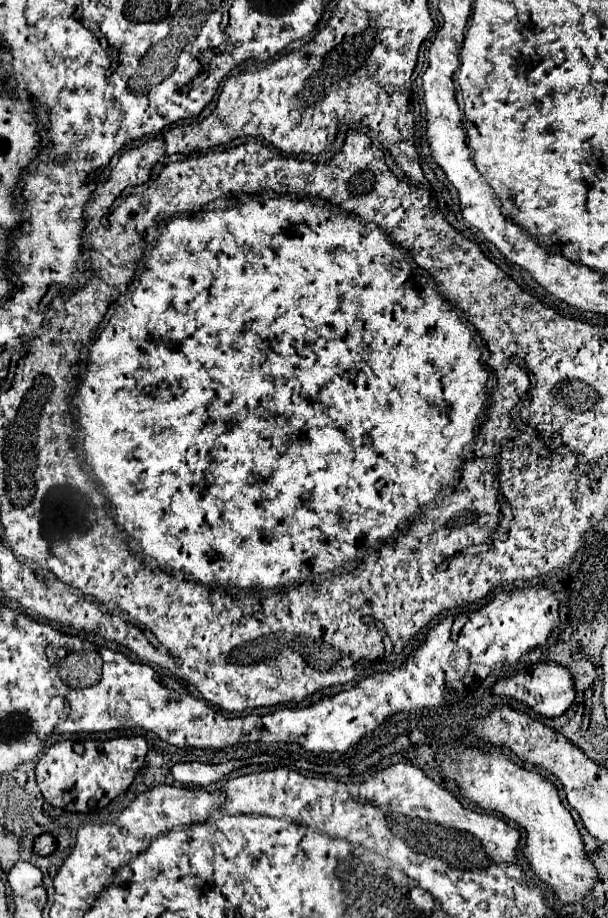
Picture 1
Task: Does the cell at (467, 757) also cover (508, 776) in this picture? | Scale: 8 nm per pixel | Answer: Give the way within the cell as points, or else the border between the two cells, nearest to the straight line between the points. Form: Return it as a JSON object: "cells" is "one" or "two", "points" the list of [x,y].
{"cells":"one","points":[[495,762]]}

